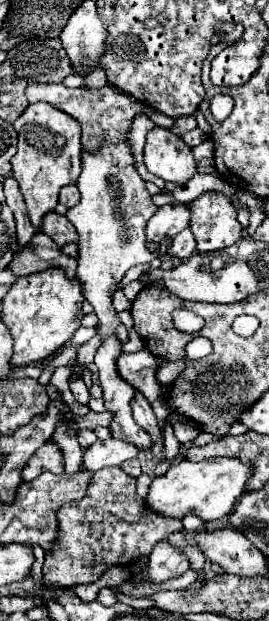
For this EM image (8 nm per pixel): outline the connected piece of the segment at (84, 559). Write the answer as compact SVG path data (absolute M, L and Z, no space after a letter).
M107 467L91 477L87 493L82 499L65 503L57 511L56 543L46 554L43 566L47 566L47 558L54 558L50 552L56 551L57 569L61 571L61 567L67 563L67 567L73 567L73 575L57 575L57 579L51 579L51 583L71 587L79 583L95 583L107 569L129 565L137 557L149 555L157 541L181 529L183 525L179 519L163 517L145 505L145 501L135 493L133 477L125 475L121 467Z

